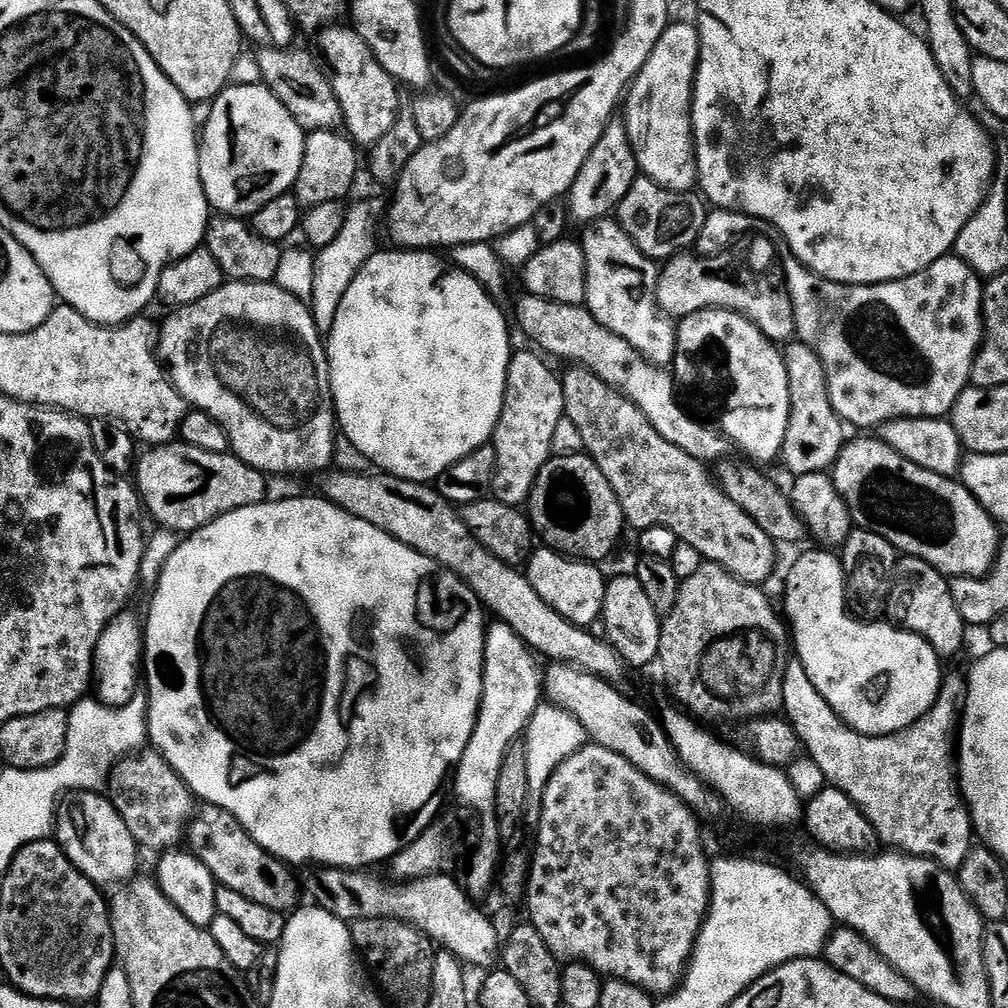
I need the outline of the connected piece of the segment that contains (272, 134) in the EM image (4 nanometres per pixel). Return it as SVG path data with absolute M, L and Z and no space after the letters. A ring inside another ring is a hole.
M263 83L238 84L225 87L211 101L208 125L199 133L201 180L205 196L217 213L229 217L248 218L268 204L273 196L283 196L295 185L304 157L305 129L282 106L274 93Z

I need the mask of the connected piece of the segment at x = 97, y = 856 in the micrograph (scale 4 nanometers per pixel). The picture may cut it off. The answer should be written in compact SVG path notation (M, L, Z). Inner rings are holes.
M84 794L73 808L59 813L54 825L54 836L70 862L78 866L86 878L90 878L101 889L108 890L112 883L131 881L136 872L136 848L138 842L130 834L130 826L118 814L111 799L104 794Z

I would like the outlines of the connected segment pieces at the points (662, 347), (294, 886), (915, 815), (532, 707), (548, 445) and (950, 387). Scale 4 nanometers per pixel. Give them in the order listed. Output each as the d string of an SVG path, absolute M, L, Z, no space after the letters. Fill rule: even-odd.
M599 218L587 225L582 239L584 261L586 262L586 307L601 324L614 334L620 335L651 364L668 366L678 356L676 343L677 325L673 317L667 316L658 303L658 264L649 260L631 238L624 233L619 223L612 218Z
M204 804L199 807L199 810L195 813L195 816L189 821L188 829L186 832L186 842L188 845L189 851L192 855L196 856L203 862L204 865L208 869L210 869L211 874L217 880L217 883L221 887L226 887L228 889L236 890L238 894L242 894L243 897L250 898L252 902L261 903L266 906L268 909L272 910L277 914L286 914L292 911L295 911L298 907L300 902L298 902L300 898L300 888L298 886L297 880L292 876L291 872L293 872L284 861L277 859L276 856L270 854L266 849L261 847L260 844L254 842L253 838L249 833L245 830L245 828L238 822L236 818L229 811L222 810L218 806L214 806L213 804Z
M799 658L785 663L778 681L778 691L785 708L787 719L794 722L799 739L808 747L807 755L812 757L824 771L825 781L841 788L856 803L864 817L900 850L920 850L916 848L936 848L935 859L950 870L959 869L966 858L968 849L974 843L972 831L972 814L964 803L964 793L960 790L958 764L954 759L954 741L958 736L958 725L962 719L962 701L966 696L966 680L963 675L952 672L943 677L940 693L936 701L928 709L927 714L918 718L910 727L900 732L892 732L888 736L867 736L855 732L841 720L840 716L818 694L814 682L810 682L810 674L806 674L806 666L802 666Z
M489 623L484 637L484 681L482 682L482 698L480 713L476 716L474 734L462 754L460 763L454 769L456 776L456 796L464 804L480 811L480 820L486 827L495 829L496 819L496 787L498 786L498 770L502 766L502 758L509 748L521 739L527 729L532 715L542 704L542 668L536 665L537 653L530 647L529 641L516 633L511 623Z
M513 351L512 360L508 364L507 390L504 393L502 414L498 418L496 428L492 432L490 447L496 451L495 487L500 487L499 495L505 501L527 501L532 493L534 482L539 478L542 466L553 455L552 443L556 440L556 431L560 428L560 420L565 419L564 414L564 385L559 375L552 373L552 368L547 364L545 357L539 351L520 352Z
M941 256L922 272L881 284L839 284L825 280L817 272L804 276L804 280L800 280L800 272L792 272L787 282L792 293L792 309L796 312L797 325L804 325L814 314L818 314L824 300L830 300L832 304L844 304L844 318L840 318L842 322L830 322L838 326L830 326L826 334L822 332L818 338L809 338L807 343L812 345L824 364L828 397L845 425L857 424L864 428L860 430L868 430L871 424L876 426L889 418L940 418L951 413L961 392L969 387L972 360L980 351L984 335L984 284L982 277L961 256Z

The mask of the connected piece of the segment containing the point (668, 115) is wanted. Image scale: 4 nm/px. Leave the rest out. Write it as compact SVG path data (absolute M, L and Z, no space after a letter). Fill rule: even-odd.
M669 23L632 81L622 104L622 123L628 132L632 153L636 156L636 167L647 179L658 182L664 188L688 190L697 181L691 108L692 85L699 59L700 35L696 33L695 23ZM643 104L644 112L640 112Z

